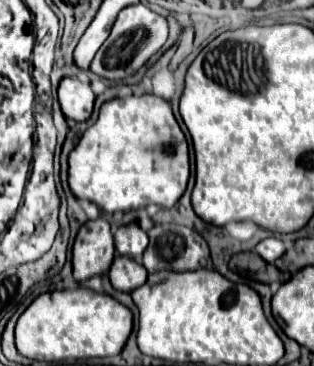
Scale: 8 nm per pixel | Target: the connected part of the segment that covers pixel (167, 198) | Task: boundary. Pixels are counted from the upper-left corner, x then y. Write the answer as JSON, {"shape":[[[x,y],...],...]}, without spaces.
{"shape":[[[154,94],[128,96],[126,100],[124,100],[124,98],[114,98],[114,100],[104,102],[102,108],[100,108],[100,116],[98,116],[96,124],[90,126],[90,128],[82,134],[80,142],[78,142],[76,148],[70,152],[68,164],[70,164],[70,170],[68,170],[68,182],[70,182],[70,188],[72,188],[72,192],[76,194],[76,198],[86,198],[86,200],[98,204],[98,208],[100,208],[102,212],[108,212],[108,214],[118,212],[118,210],[122,210],[122,212],[138,210],[138,208],[146,208],[146,206],[150,206],[150,204],[158,204],[160,208],[172,208],[172,206],[180,200],[180,196],[184,194],[186,184],[188,184],[188,176],[190,176],[188,142],[186,142],[186,138],[184,138],[184,134],[182,134],[182,130],[180,130],[180,126],[178,126],[178,122],[176,122],[174,114],[172,114],[172,104],[170,104],[168,100],[164,100],[164,98],[160,98],[160,96],[154,96]]]}

